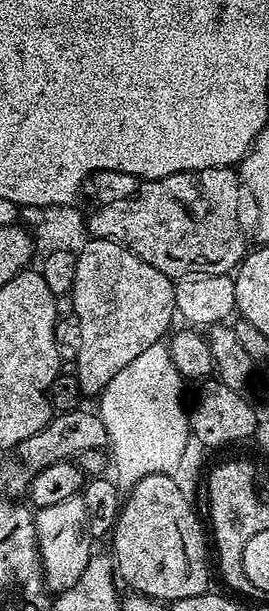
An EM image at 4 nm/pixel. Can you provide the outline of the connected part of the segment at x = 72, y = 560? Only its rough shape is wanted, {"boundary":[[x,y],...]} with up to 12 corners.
{"boundary":[[82,496],[35,513],[41,576],[58,595],[93,554]]}

